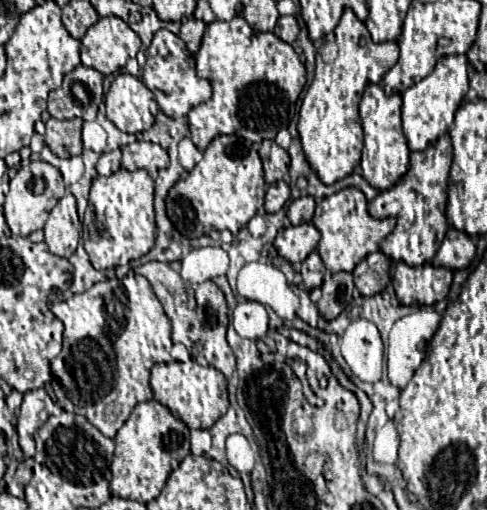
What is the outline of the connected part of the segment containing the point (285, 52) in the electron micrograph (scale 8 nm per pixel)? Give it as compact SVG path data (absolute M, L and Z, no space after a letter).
M236 16L228 22L214 20L212 24L208 24L202 38L202 46L196 54L196 74L200 78L210 80L212 84L212 98L188 112L188 128L192 134L192 142L200 150L204 150L212 142L212 138L220 134L236 134L250 142L262 142L266 138L274 140L278 130L286 128L292 120L296 100L300 98L300 92L306 84L306 68L300 62L296 50L272 32L252 30L242 16Z

